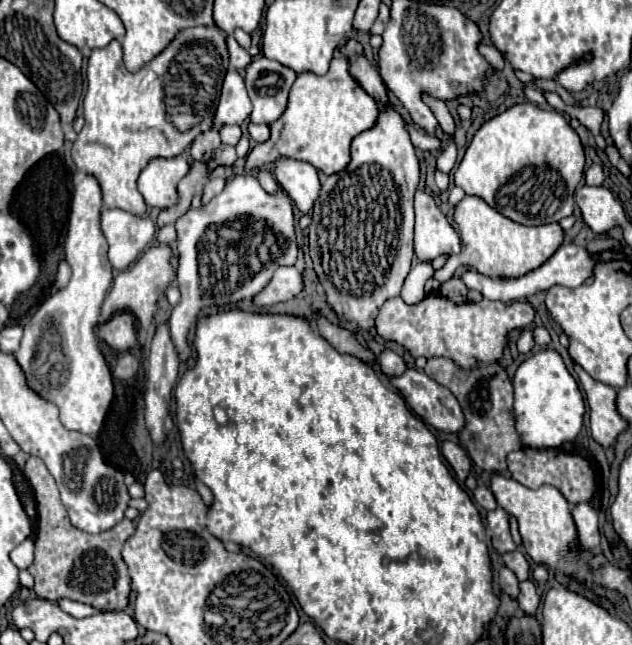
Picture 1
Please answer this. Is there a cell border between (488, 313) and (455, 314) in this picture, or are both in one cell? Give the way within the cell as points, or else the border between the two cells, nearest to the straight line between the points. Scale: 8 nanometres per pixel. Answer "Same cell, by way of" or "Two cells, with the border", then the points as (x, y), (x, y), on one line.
Same cell, by way of (468, 312), (454, 318)

